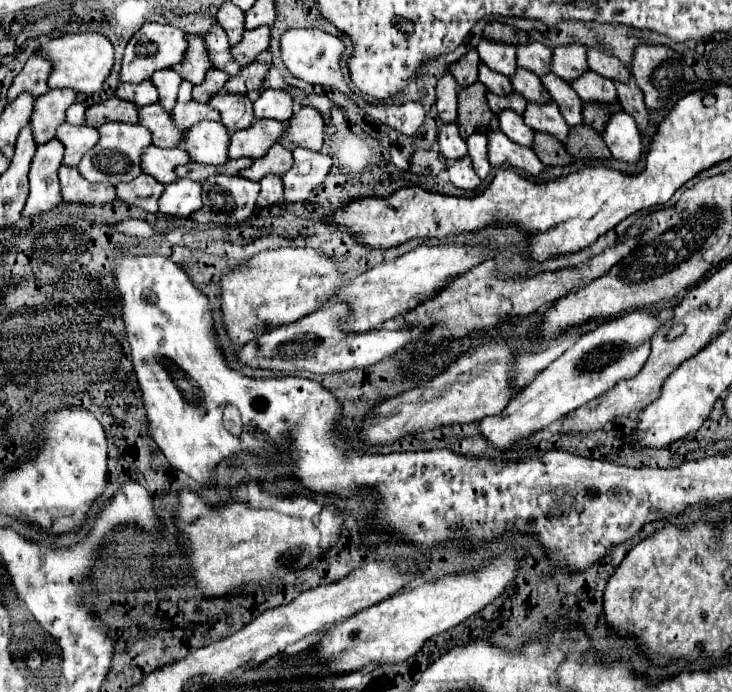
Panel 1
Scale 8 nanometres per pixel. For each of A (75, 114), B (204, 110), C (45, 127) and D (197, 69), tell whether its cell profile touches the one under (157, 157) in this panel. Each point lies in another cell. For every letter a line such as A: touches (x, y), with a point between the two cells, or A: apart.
A: apart
B: apart
C: apart
D: apart

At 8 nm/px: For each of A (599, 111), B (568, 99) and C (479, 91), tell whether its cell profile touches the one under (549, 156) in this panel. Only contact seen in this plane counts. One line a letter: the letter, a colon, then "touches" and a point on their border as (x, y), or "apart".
A: apart
B: apart
C: apart

